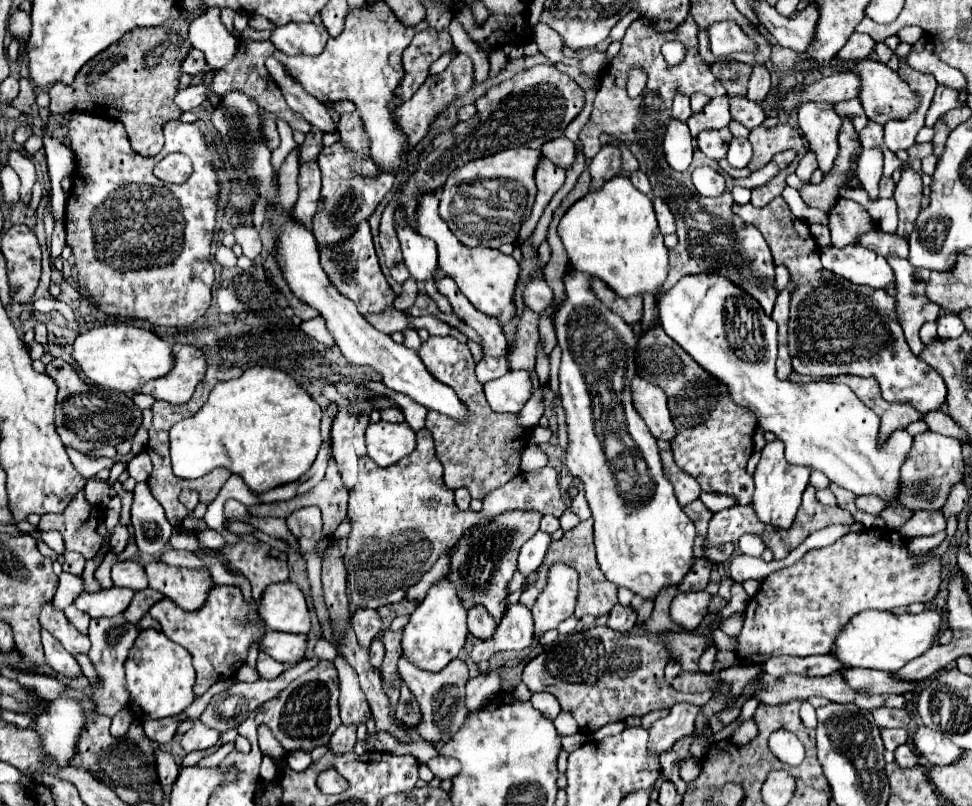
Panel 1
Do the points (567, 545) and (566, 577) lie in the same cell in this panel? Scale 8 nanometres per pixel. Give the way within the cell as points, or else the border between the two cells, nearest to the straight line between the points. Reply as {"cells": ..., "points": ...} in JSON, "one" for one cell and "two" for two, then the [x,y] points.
{"cells":"two","points":[[531,609],[538,596],[547,586],[549,569],[554,564],[562,563],[573,568],[579,576],[576,607],[573,616]]}

